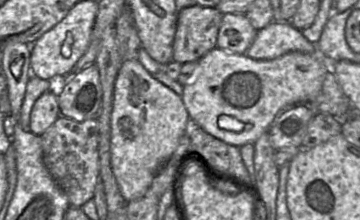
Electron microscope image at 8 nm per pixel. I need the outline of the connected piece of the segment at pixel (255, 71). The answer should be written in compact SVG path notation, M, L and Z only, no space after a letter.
M215 47L198 60L195 79L184 86L182 100L189 118L205 132L240 148L267 132L284 107L315 98L332 63L317 48L311 54L294 51L273 60L255 60Z

